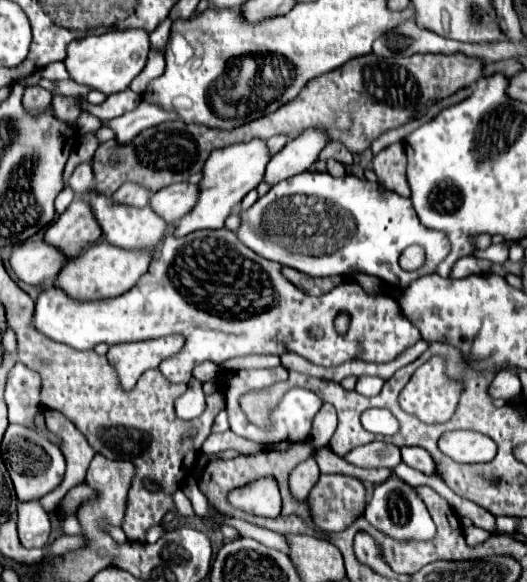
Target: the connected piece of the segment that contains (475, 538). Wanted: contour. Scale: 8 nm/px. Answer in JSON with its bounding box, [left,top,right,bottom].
[464,526,490,548]

